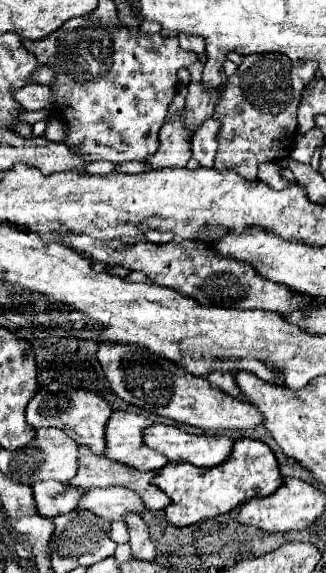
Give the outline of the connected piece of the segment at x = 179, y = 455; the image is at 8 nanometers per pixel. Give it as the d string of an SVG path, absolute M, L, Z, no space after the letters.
M159 423L145 429L145 441L169 461L187 461L195 467L215 467L223 463L233 449L233 439L225 435L193 435L179 431L179 427Z

